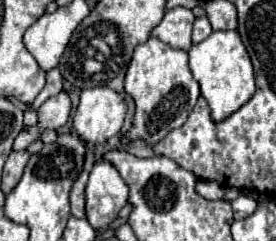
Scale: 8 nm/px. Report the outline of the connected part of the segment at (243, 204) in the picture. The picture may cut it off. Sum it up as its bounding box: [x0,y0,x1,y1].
[232,195,258,219]

